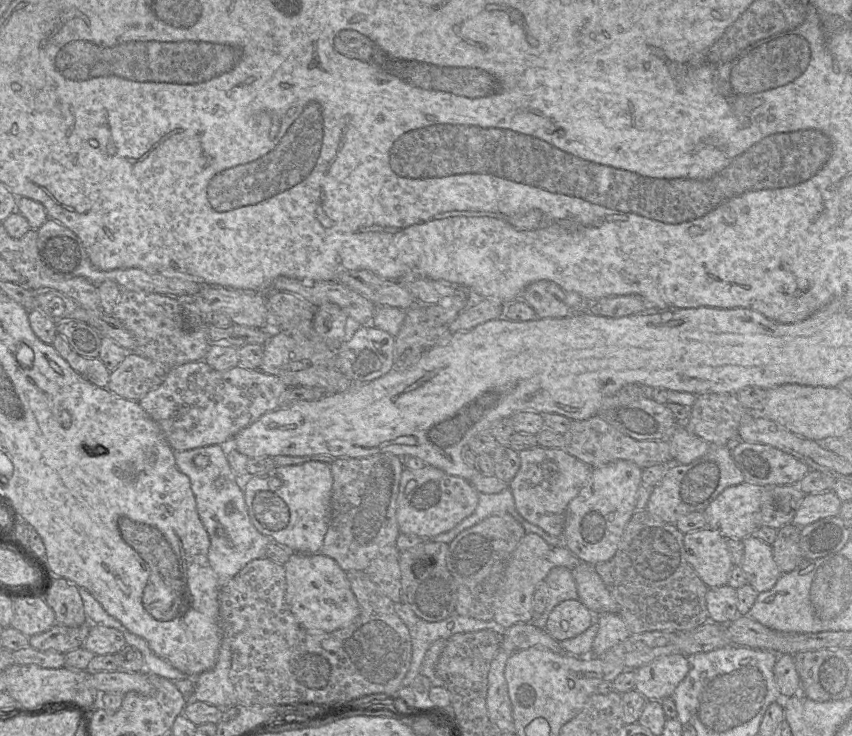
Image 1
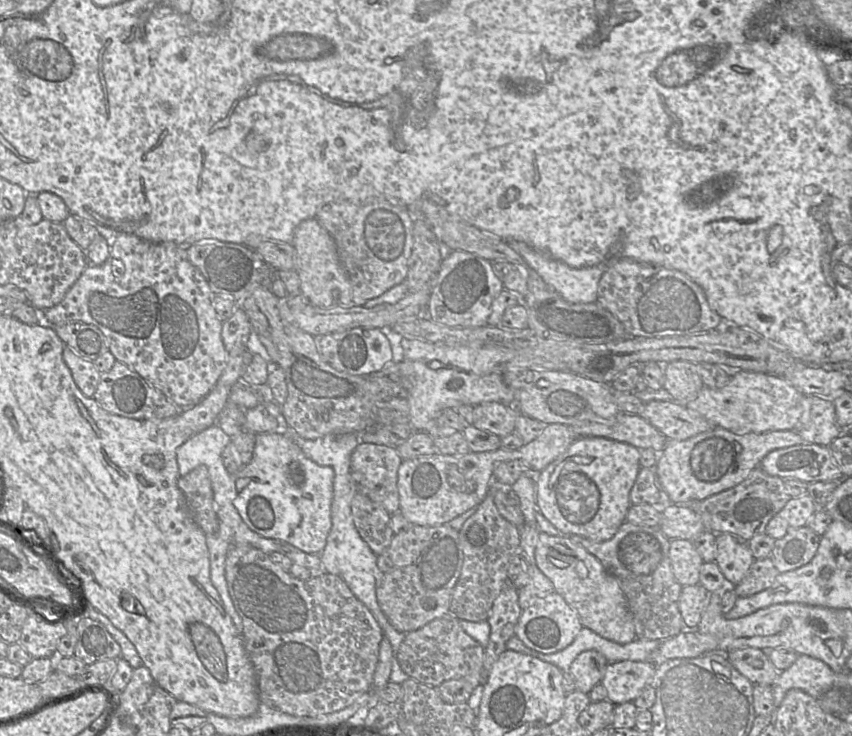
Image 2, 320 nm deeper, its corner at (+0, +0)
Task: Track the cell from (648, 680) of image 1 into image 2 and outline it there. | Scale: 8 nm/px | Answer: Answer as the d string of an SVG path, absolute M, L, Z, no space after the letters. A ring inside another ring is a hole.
M624 660L608 663L601 683L607 690L607 700L613 704L633 702L652 684L655 662Z

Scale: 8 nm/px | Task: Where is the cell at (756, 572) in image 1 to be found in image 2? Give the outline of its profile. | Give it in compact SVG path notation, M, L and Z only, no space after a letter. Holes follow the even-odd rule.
M716 533L716 559L729 587L739 584L748 573L754 558L745 541L729 533Z

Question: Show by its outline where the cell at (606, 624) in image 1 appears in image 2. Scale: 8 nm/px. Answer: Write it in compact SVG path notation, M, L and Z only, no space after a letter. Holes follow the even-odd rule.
M596 650L580 653L569 669L574 678L576 691L588 694L594 686L601 683L608 663L607 659Z

